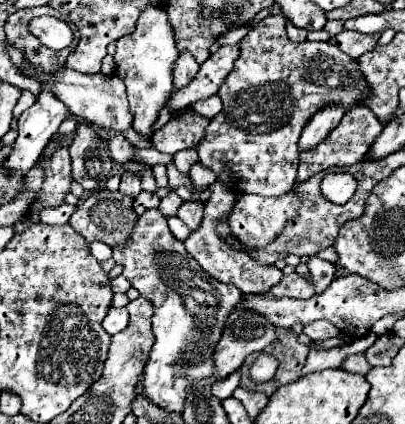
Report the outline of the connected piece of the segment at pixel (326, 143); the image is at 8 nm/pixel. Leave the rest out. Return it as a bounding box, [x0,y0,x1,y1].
[296,106,384,184]

